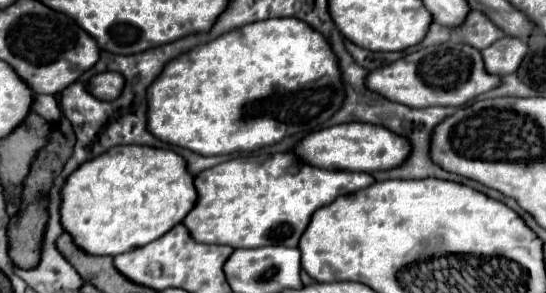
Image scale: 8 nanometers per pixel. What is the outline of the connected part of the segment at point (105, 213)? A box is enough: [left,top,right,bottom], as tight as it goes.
[60,145,196,255]

